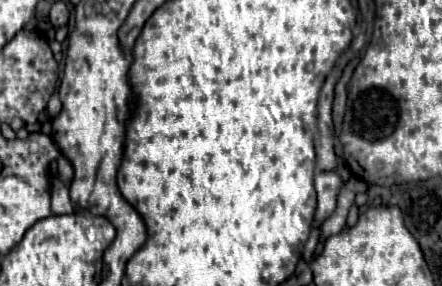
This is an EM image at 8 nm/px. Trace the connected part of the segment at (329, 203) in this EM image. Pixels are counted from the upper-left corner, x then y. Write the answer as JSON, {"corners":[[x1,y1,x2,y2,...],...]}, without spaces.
{"corners":[[318,172,314,178,316,194,318,194,318,208,314,214,312,228,320,228,322,222,334,212,336,208,336,194,344,180,336,172]]}

